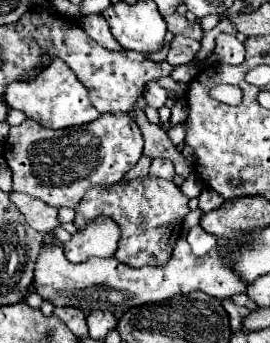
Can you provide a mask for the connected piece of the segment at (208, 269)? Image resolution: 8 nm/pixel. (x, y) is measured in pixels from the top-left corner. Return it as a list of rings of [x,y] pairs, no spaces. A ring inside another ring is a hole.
[[[184,237],[176,241],[174,251],[164,265],[140,269],[132,269],[120,263],[116,257],[90,259],[88,263],[74,265],[64,257],[62,247],[46,247],[38,255],[38,263],[34,269],[34,285],[36,293],[40,293],[42,299],[50,301],[54,307],[70,305],[82,311],[100,309],[112,311],[116,317],[120,317],[120,313],[128,311],[130,307],[164,301],[174,295],[186,295],[198,289],[216,299],[226,299],[236,293],[244,293],[248,287],[246,283],[240,283],[240,279],[236,279],[236,271],[232,271],[232,267],[228,269],[228,263],[216,259],[216,255],[196,257]]]

